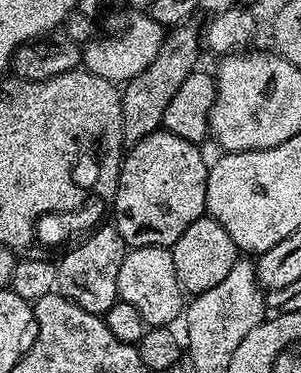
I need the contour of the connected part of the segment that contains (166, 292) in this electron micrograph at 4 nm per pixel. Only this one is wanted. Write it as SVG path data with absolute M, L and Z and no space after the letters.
M138 246L129 249L122 260L122 269L118 271L118 298L121 303L136 309L136 314L145 323L145 327L173 325L176 317L181 317L186 306L184 289L178 284L178 272L174 272L174 256L167 246Z

